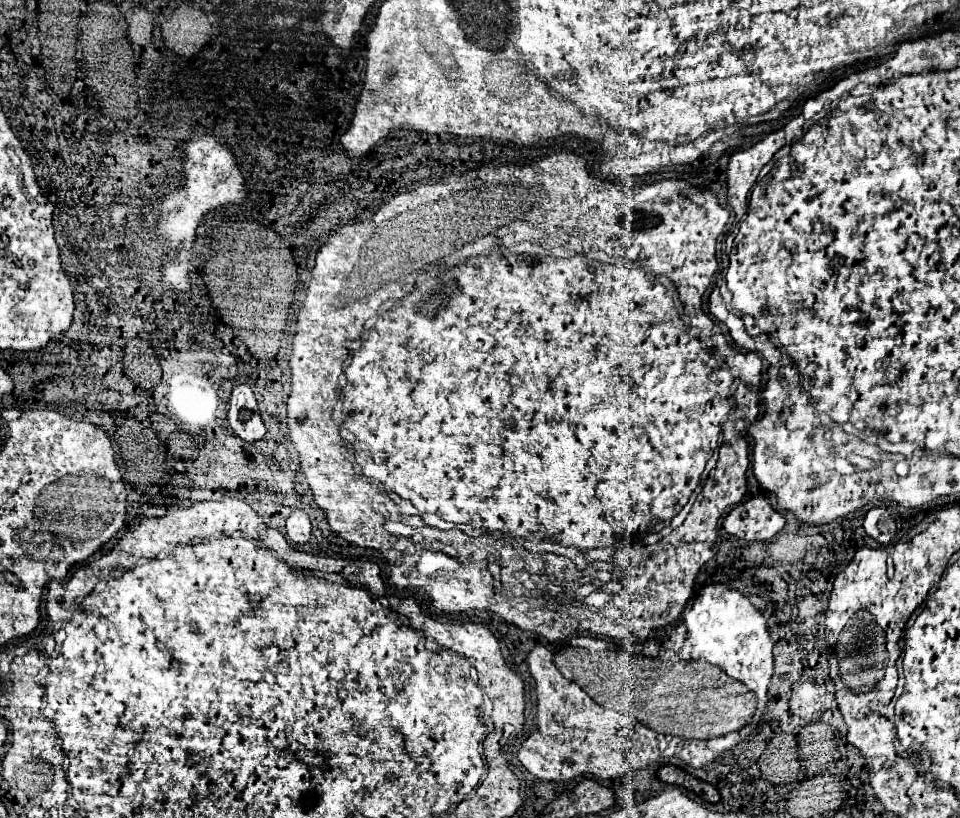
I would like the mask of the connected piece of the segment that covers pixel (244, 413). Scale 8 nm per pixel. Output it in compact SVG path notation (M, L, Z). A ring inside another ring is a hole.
M239 385L233 389L231 399L229 399L227 423L243 441L263 439L265 425L263 425L255 395L249 385Z

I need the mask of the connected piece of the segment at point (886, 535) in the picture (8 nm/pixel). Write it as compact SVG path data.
M885 505L871 507L865 515L863 527L865 527L869 537L873 537L875 541L879 541L883 545L889 545L897 533L895 515L891 513L891 507L885 507Z

